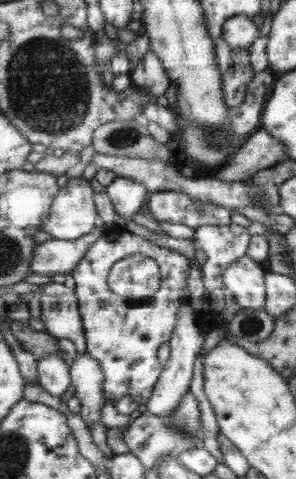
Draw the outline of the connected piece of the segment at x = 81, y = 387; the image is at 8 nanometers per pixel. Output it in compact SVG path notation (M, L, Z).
M87 352L77 354L69 369L71 383L75 386L75 397L80 400L80 415L90 432L92 424L101 421L101 409L105 406L103 397L103 372L99 364Z

